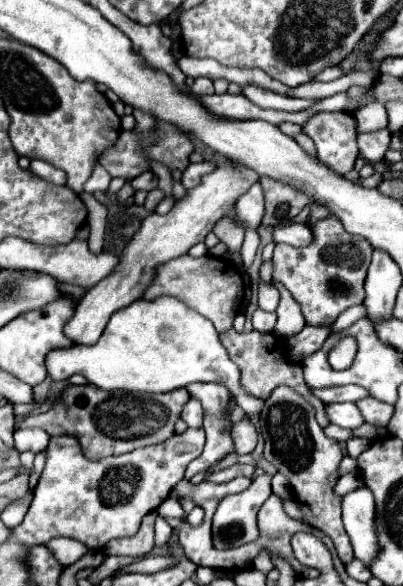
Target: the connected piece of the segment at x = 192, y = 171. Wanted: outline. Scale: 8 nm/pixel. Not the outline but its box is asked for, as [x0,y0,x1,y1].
[182,162,216,188]

